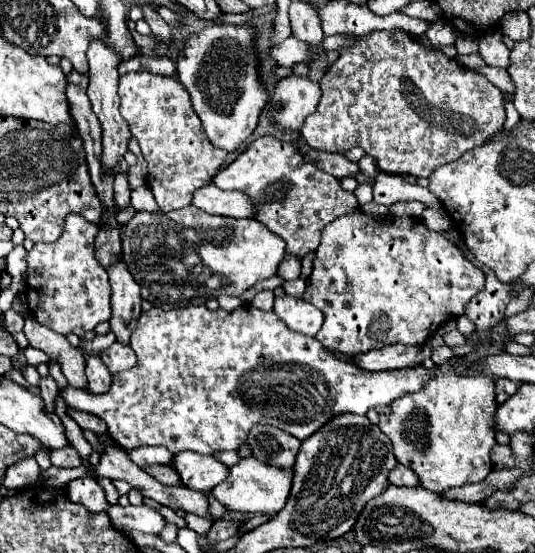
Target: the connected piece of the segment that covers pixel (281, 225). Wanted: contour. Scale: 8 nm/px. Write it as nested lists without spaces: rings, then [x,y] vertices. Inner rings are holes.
[[[263,136],[251,142],[243,154],[215,174],[213,184],[221,190],[245,192],[255,204],[253,218],[285,240],[287,256],[303,258],[305,254],[315,252],[321,242],[321,232],[329,222],[359,210],[353,192],[341,190],[335,176],[307,164],[295,146],[273,136]]]

